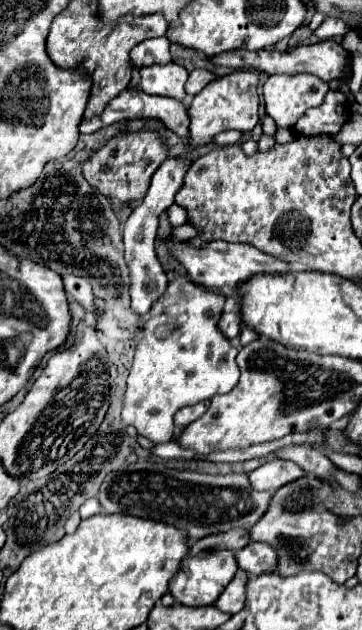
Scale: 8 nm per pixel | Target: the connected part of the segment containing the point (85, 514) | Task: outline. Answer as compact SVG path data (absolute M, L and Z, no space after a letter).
M88 498L82 506L80 506L80 516L82 518L90 518L94 514L100 514L102 512L102 506L98 502L98 498Z

